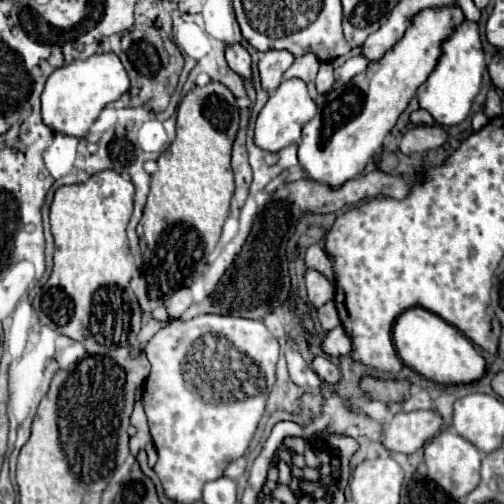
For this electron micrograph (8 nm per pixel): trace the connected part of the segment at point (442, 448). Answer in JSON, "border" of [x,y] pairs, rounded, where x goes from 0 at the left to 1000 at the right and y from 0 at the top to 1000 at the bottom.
{"border":[[[899,853],[871,857],[847,885],[843,885],[843,921],[851,948],[867,956],[883,976],[891,976],[899,988],[927,984],[954,952],[954,893],[946,893],[931,873],[915,869]]]}

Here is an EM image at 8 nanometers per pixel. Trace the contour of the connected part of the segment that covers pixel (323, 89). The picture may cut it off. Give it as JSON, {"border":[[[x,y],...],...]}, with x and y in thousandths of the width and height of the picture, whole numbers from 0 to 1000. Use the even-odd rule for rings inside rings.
{"border":[[[653,123],[637,127],[625,167],[629,167],[629,183],[633,187],[649,187],[661,175],[661,167],[665,167],[665,159],[661,159],[661,131]]]}

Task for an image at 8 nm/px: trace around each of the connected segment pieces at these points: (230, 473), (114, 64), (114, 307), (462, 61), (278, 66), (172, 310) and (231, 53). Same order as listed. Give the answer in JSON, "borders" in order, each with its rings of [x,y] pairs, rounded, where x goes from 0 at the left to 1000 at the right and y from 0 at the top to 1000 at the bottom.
{"borders":[[[[470,909],[470,913],[462,913],[462,917],[450,925],[446,944],[450,944],[450,948],[470,952],[470,948],[486,937],[486,925],[490,925],[490,913],[486,913],[486,909]]],[[[196,103],[173,119],[145,119],[133,131],[113,135],[85,179],[81,226],[85,242],[101,258],[125,262],[149,274],[165,274],[185,250],[196,222],[224,198],[236,198],[256,179],[256,147],[224,103]]],[[[200,337],[169,365],[121,369],[101,405],[101,460],[109,472],[109,524],[85,567],[85,615],[113,643],[113,659],[169,683],[181,702],[208,702],[228,690],[260,690],[280,651],[280,615],[256,571],[264,504],[252,480],[252,440],[264,421],[268,369],[228,337]]],[[[923,40],[903,60],[903,67],[887,83],[879,83],[879,107],[867,123],[867,135],[855,143],[847,163],[827,179],[831,210],[847,218],[867,246],[903,250],[919,242],[935,218],[942,190],[954,179],[958,143],[962,143],[962,107],[958,107],[946,44]]],[[[534,99],[514,119],[514,147],[518,147],[518,171],[522,179],[546,179],[558,159],[562,143],[581,127],[581,107],[565,99]]],[[[359,571],[351,575],[351,583],[343,583],[327,607],[331,607],[331,619],[335,619],[335,631],[355,631],[379,603],[383,603],[383,587],[379,587],[379,575],[375,571]]],[[[474,83],[454,87],[450,99],[446,99],[446,111],[450,111],[450,123],[454,123],[458,139],[478,147],[482,155],[498,151],[498,111]]]]}

